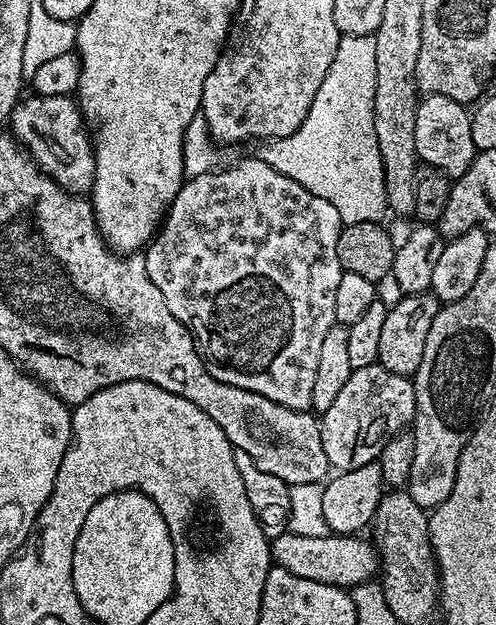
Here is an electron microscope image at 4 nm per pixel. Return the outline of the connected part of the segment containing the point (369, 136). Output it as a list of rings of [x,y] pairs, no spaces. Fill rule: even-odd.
[[[345,34],[338,44],[338,52],[334,52],[334,61],[326,71],[326,80],[322,80],[322,88],[314,96],[310,104],[310,112],[290,136],[274,138],[263,143],[258,156],[270,168],[282,172],[282,176],[290,176],[306,192],[314,192],[314,196],[322,196],[338,212],[344,226],[350,224],[366,224],[380,222],[388,210],[386,200],[386,184],[382,168],[382,152],[378,152],[378,135],[374,132],[374,59],[376,43],[373,35],[354,36]]]

